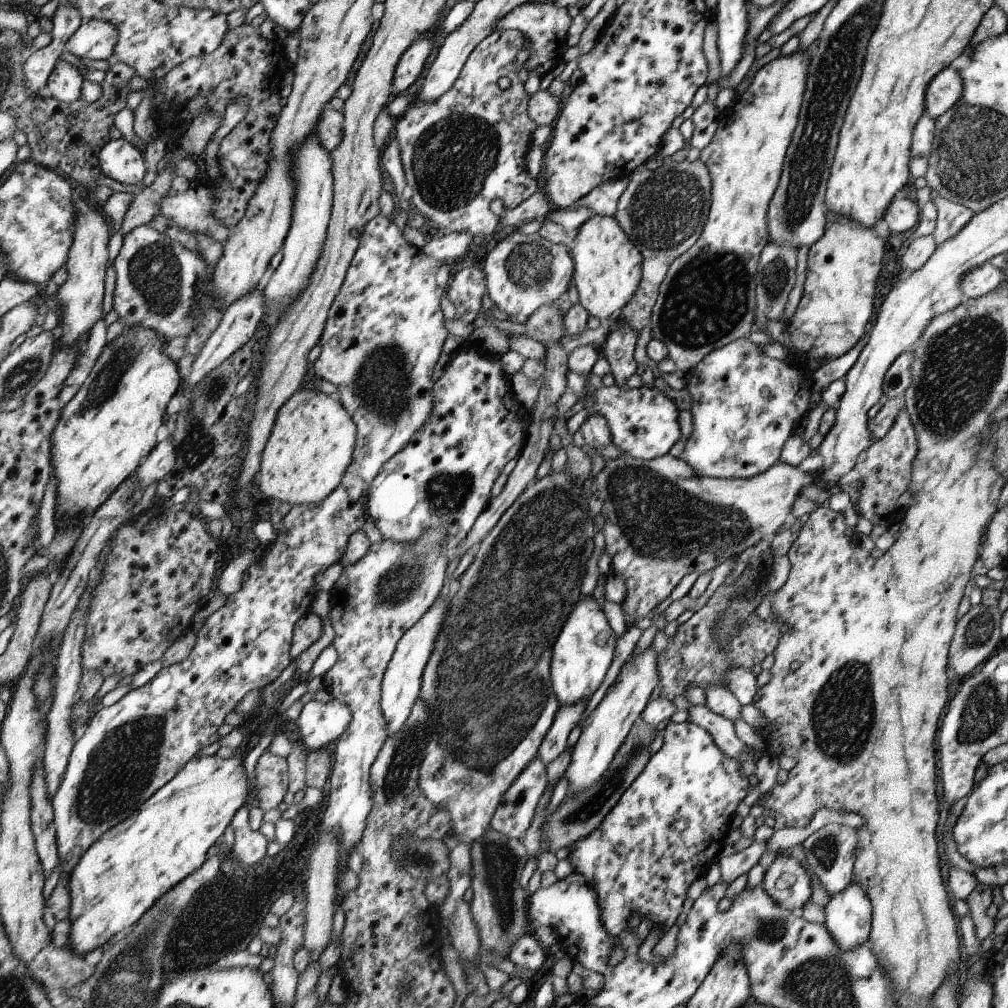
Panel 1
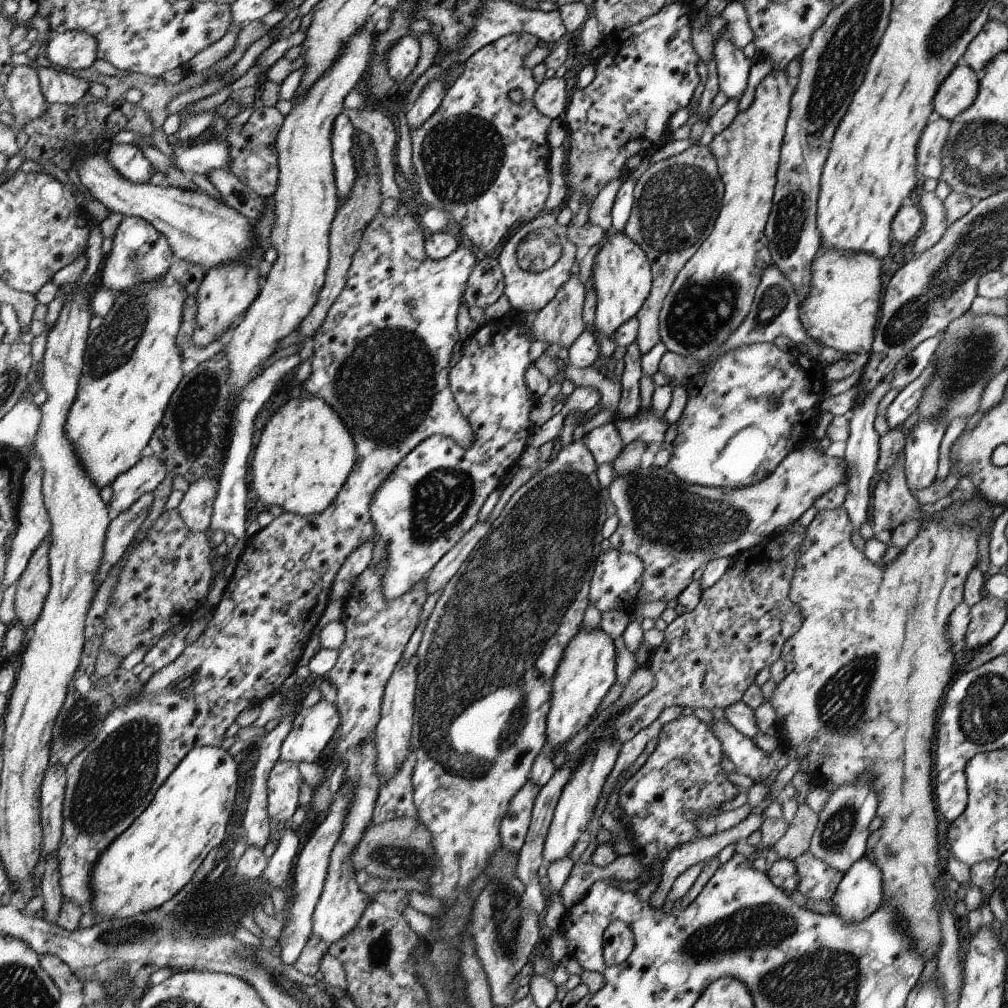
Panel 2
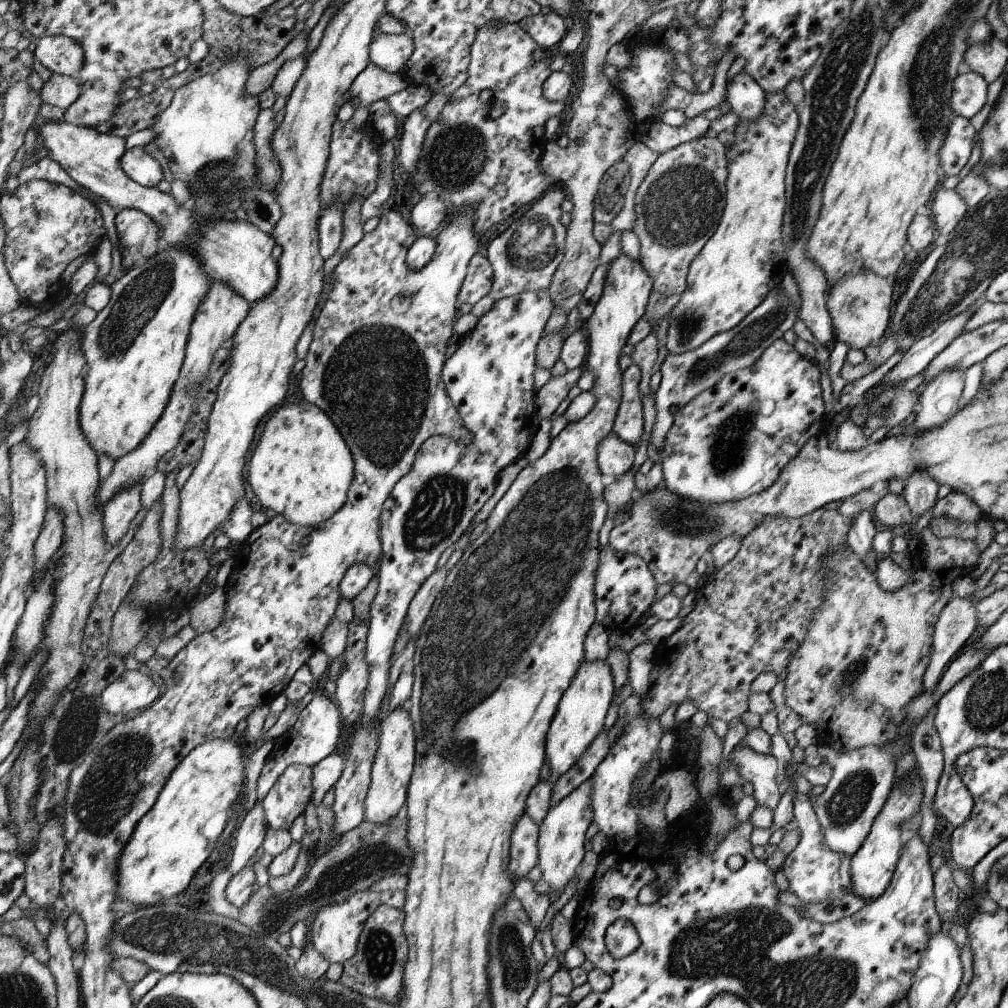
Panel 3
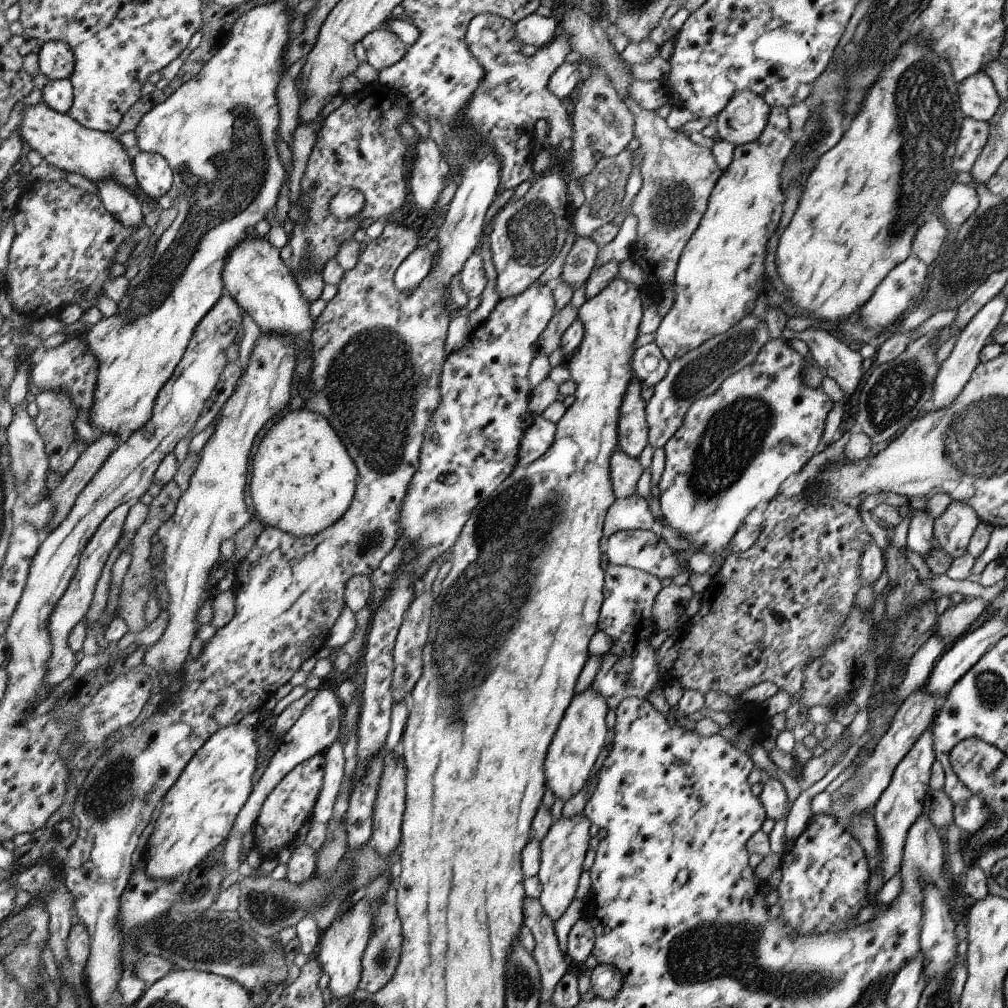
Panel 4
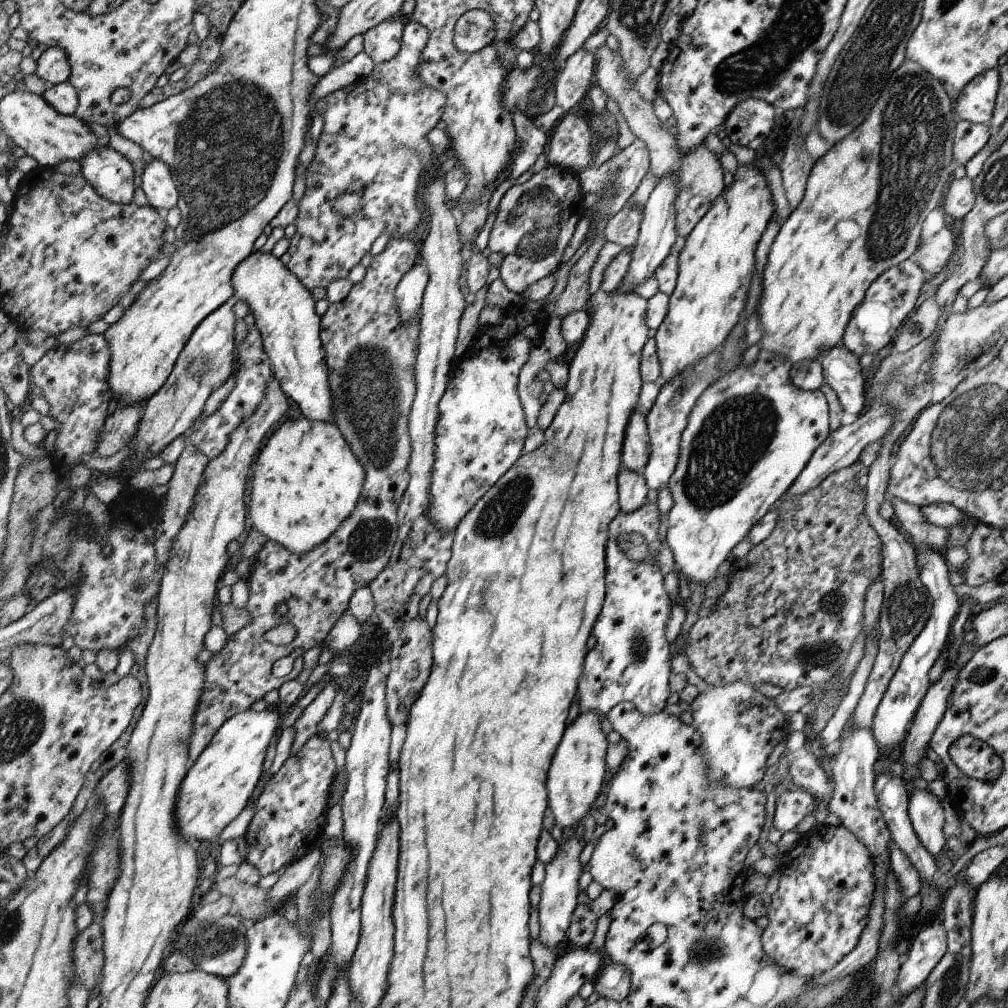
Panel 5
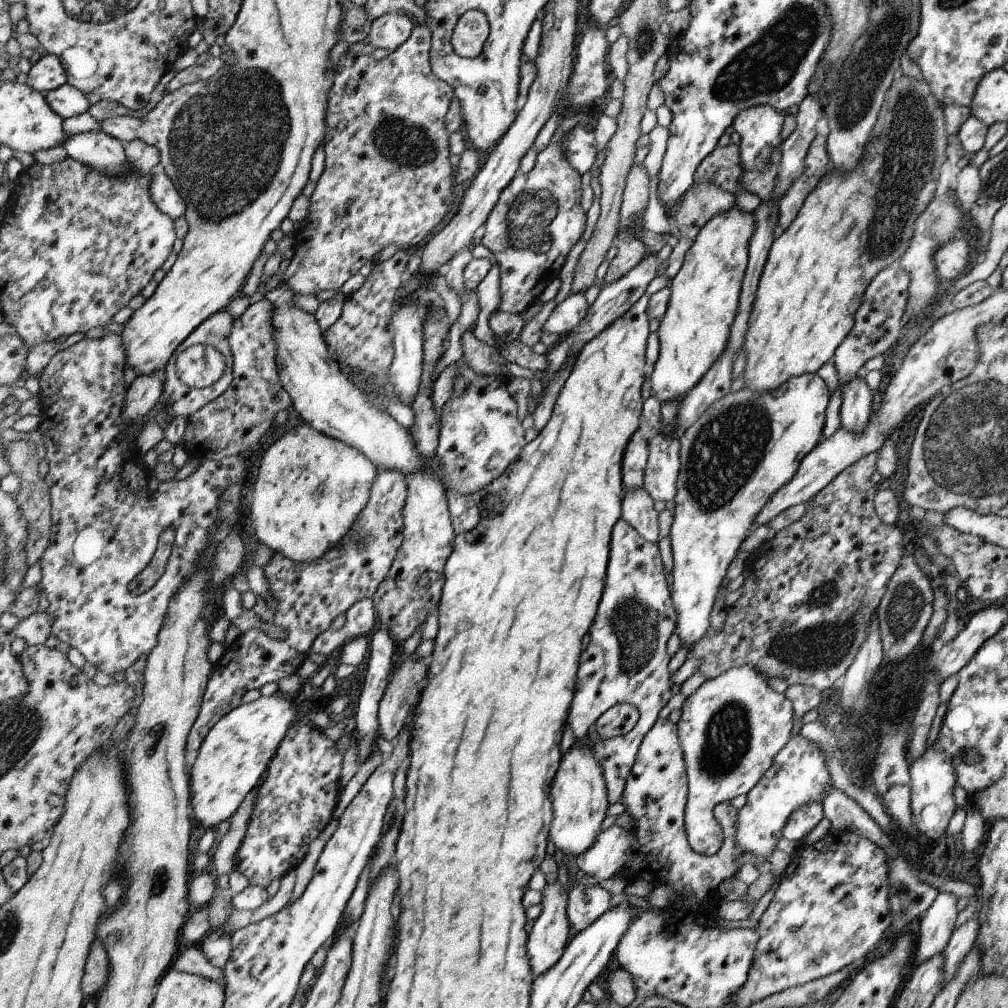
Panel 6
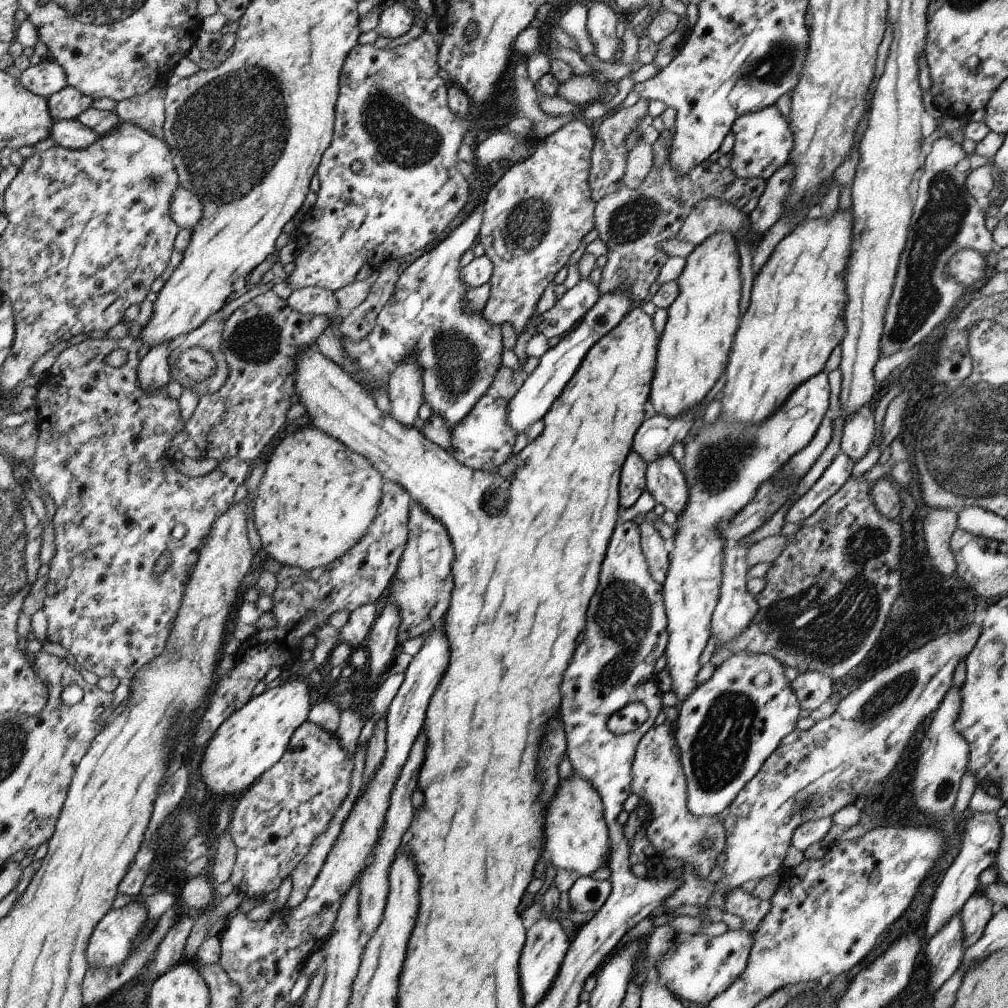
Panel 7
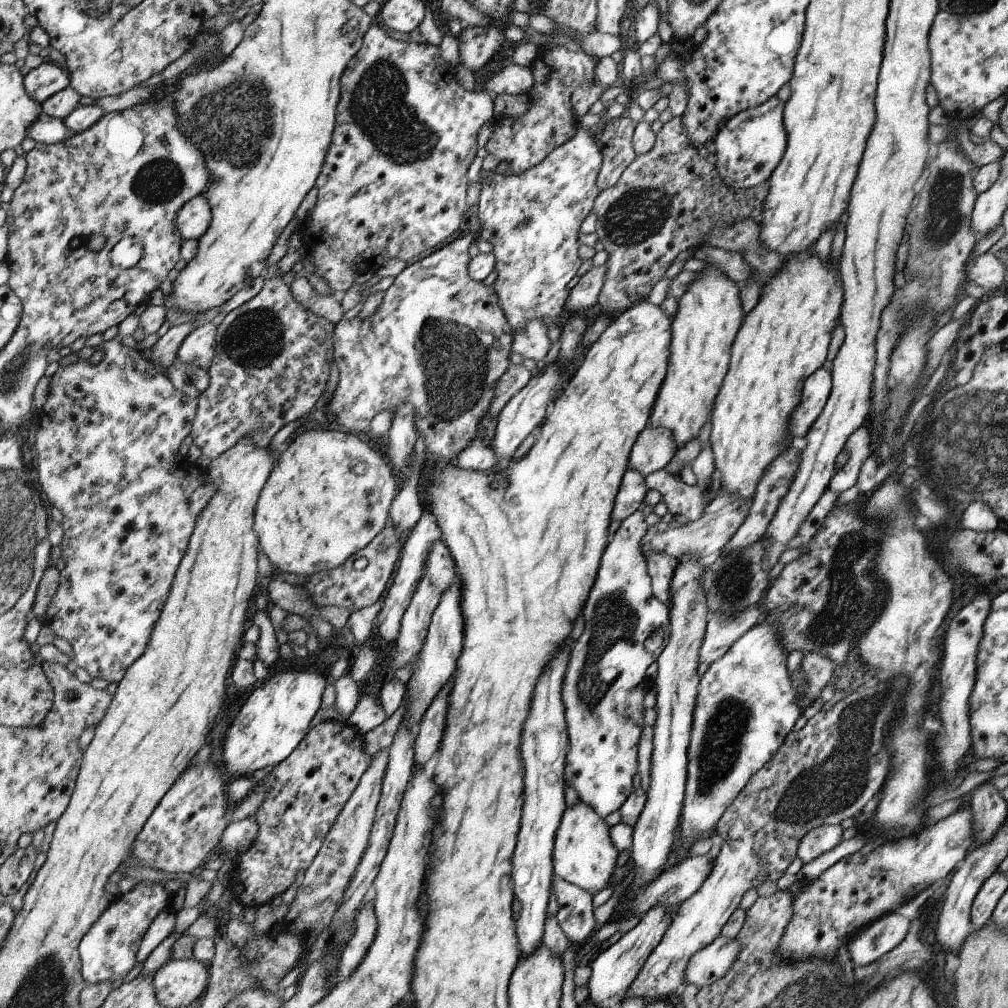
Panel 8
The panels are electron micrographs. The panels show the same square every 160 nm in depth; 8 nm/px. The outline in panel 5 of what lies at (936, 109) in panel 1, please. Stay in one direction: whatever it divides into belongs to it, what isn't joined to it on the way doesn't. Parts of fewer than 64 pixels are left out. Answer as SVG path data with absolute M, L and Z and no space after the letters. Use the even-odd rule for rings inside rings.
M996 69L975 76L954 101L954 111L958 112L962 121L980 124L990 122L999 86L1000 75Z

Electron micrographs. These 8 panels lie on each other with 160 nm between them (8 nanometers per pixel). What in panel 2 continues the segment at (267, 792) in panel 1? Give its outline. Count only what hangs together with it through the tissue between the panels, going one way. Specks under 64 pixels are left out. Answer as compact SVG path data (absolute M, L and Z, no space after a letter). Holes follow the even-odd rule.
M278 759L267 780L267 811L278 827L292 817L300 805L303 776L296 763Z

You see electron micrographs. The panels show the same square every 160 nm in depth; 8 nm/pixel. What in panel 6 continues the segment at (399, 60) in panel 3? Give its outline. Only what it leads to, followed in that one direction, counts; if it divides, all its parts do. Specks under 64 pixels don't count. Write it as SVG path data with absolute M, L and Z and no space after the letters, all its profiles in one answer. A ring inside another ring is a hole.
M391 12L374 19L369 32L370 41L376 49L394 52L412 34L414 22L398 12Z

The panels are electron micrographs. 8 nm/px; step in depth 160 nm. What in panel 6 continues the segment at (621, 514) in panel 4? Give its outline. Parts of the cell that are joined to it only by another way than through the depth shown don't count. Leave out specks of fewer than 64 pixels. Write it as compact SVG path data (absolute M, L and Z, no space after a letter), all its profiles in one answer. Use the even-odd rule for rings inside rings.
M624 519L617 520L605 594L601 596L596 618L590 626L590 643L586 652L582 652L576 694L568 718L576 742L586 743L601 761L605 780L609 783L611 804L622 800L641 743L659 719L660 710L670 700L670 656L666 652L666 642L676 631L676 624L676 604L666 583L659 543L647 541ZM618 703L630 703L638 709L636 726L623 737L592 743L588 728Z

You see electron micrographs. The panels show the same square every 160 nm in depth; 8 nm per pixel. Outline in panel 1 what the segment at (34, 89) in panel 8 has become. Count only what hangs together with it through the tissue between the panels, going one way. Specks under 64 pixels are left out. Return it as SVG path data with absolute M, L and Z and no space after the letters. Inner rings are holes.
M101 19L84 20L66 42L66 51L80 60L113 61L114 48L117 47L120 33L114 26Z

